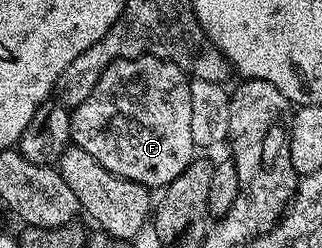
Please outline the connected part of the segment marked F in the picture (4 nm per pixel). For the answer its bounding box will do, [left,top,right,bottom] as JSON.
[70,54,196,188]

